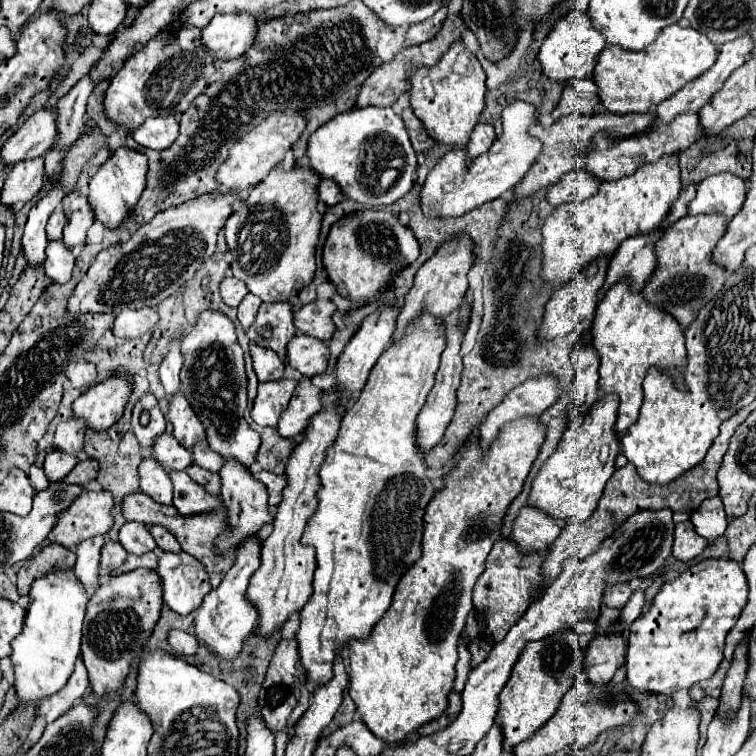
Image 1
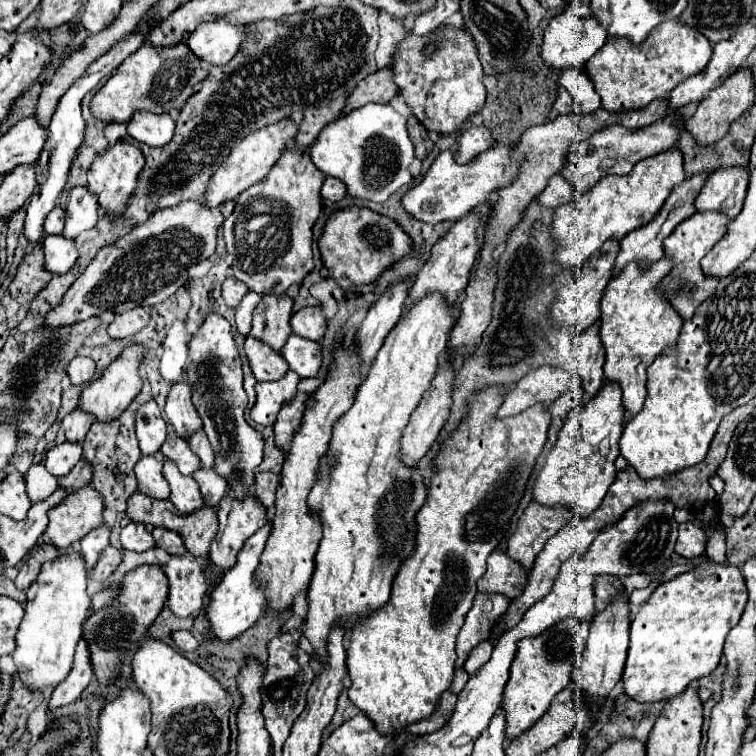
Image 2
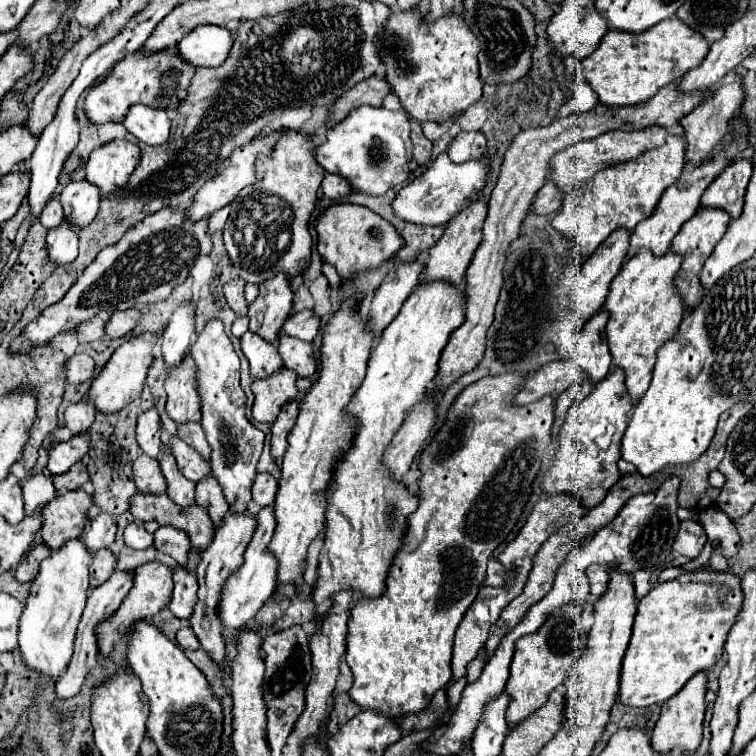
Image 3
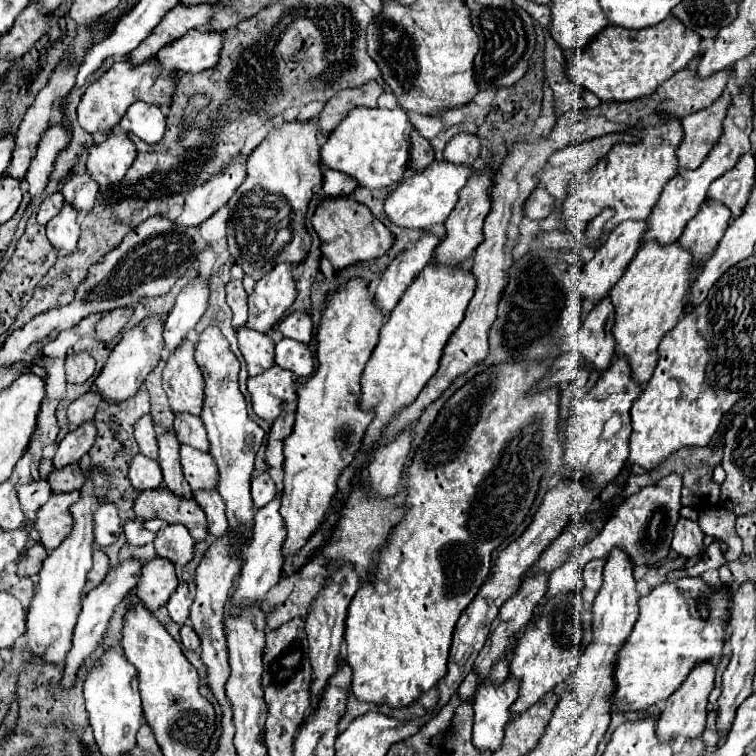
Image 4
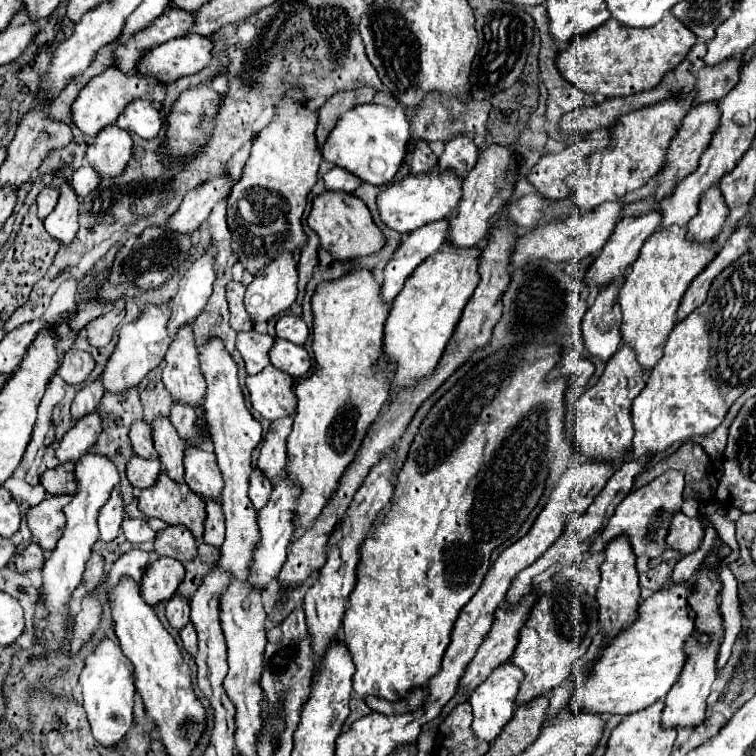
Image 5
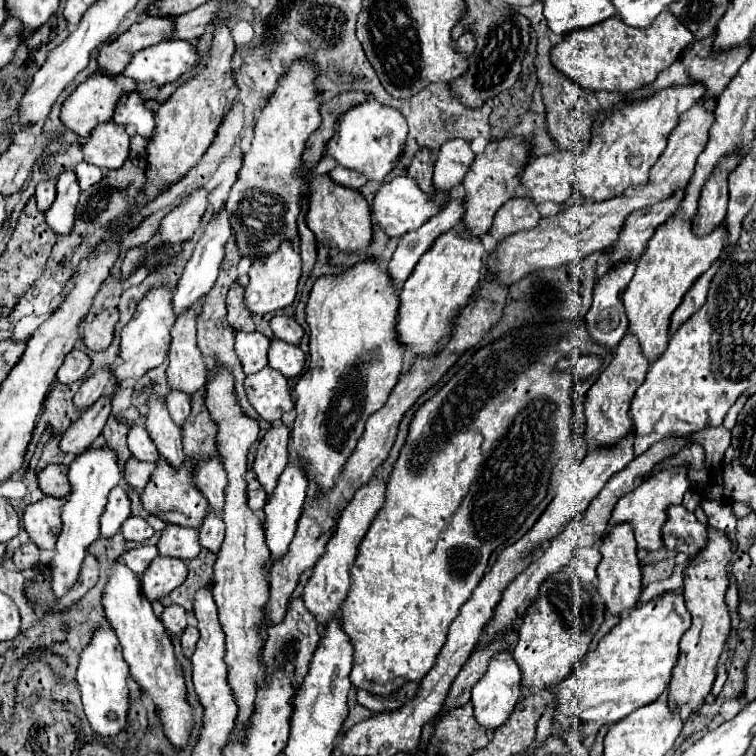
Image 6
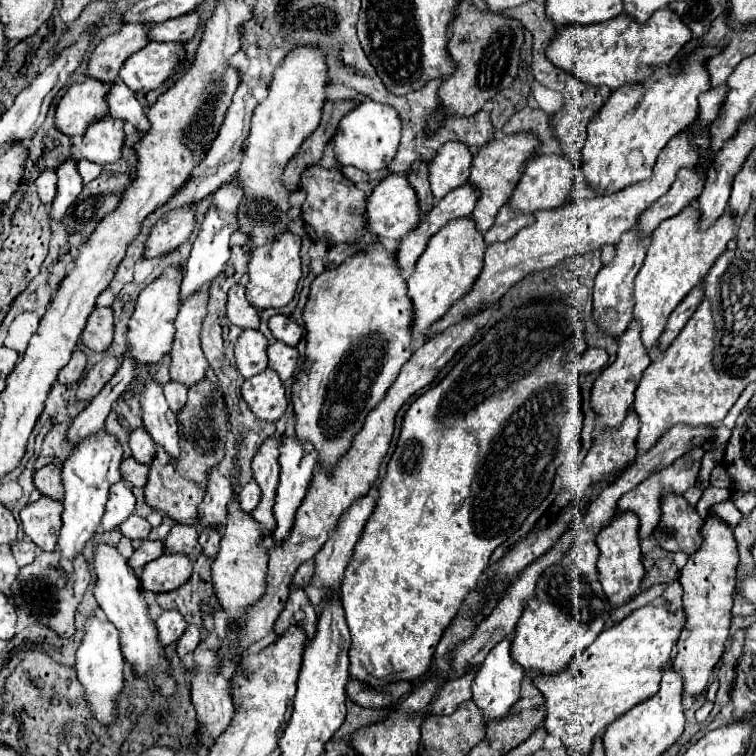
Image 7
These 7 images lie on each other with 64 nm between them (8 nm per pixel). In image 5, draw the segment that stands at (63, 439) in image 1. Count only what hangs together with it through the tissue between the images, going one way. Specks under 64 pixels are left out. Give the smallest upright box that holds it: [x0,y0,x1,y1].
[72,380,104,418]

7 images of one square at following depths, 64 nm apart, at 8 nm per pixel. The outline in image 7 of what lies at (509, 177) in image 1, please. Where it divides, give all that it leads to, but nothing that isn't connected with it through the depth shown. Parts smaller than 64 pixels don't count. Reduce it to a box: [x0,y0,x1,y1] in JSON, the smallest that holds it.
[366,174,420,238]

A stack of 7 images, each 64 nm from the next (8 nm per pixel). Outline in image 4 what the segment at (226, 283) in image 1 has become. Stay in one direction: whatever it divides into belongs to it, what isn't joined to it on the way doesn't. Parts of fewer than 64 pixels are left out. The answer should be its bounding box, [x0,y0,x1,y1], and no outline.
[226,280,248,330]

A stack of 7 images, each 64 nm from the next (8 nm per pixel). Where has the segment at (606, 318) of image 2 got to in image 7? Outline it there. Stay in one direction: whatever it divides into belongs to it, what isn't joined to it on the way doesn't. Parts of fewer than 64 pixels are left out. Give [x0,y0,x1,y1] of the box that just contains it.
[634,202,736,350]

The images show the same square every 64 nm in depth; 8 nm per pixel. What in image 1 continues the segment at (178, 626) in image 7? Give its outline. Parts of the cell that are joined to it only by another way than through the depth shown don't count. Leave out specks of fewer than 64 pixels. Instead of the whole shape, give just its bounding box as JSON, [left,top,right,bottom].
[156,552,212,616]

